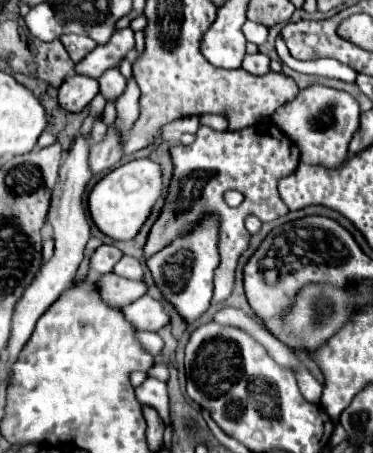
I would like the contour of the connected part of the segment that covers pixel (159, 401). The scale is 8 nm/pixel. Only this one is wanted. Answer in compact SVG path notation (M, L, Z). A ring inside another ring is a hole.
M146 378L142 386L136 388L136 400L142 404L148 404L158 410L162 420L168 424L168 394L166 394L166 384L156 380L156 378Z

